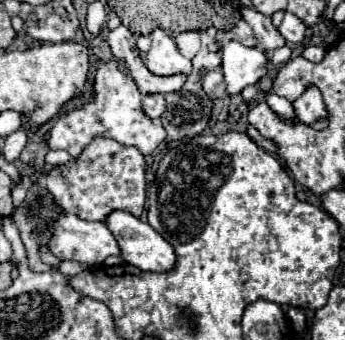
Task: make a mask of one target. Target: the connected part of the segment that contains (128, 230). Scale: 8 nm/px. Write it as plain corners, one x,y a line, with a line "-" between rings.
113,211
105,223
111,229
111,233
115,235
115,239
121,247
121,255
129,265
133,265
141,271
151,271
151,273
167,273
167,271
175,269
177,255
175,255
173,247
149,223
143,223
141,219
129,215
125,211

